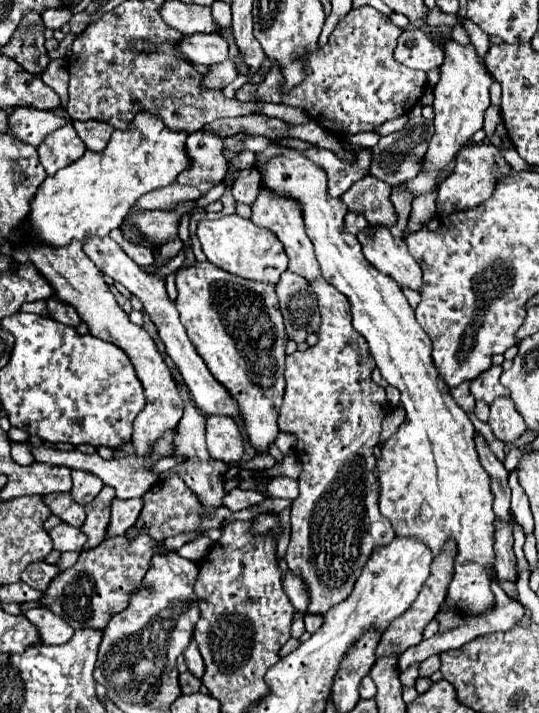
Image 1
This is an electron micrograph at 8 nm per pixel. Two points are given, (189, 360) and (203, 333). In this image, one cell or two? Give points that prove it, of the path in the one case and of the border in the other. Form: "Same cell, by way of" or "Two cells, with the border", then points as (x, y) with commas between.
Two cells, with the border (175, 302), (181, 323), (185, 327), (191, 343), (195, 346), (201, 359), (207, 364), (211, 375), (229, 391), (231, 397), (237, 402), (240, 416)

